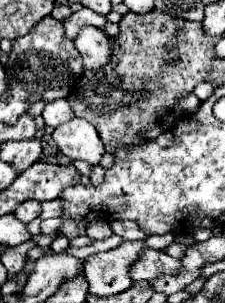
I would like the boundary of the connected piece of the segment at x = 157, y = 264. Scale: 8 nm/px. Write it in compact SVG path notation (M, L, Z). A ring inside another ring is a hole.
M144 249L144 253L140 253L136 265L132 265L130 277L134 281L150 281L160 273L176 273L180 269L180 259L174 259L162 251L156 249Z

